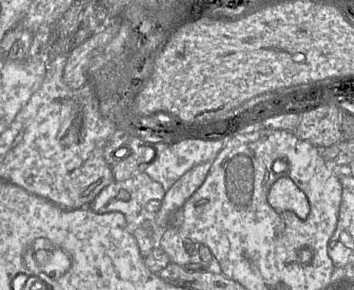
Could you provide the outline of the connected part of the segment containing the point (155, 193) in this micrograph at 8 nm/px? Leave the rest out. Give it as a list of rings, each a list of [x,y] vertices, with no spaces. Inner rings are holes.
[[[142,172],[128,180],[109,184],[87,207],[98,214],[113,211],[123,213],[129,231],[131,221],[142,208],[152,200],[162,201],[165,193],[160,183]]]

